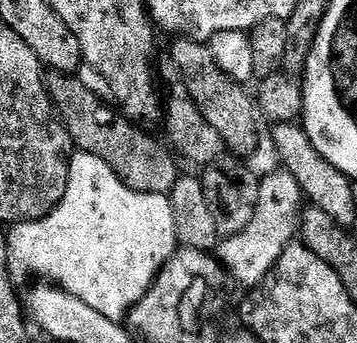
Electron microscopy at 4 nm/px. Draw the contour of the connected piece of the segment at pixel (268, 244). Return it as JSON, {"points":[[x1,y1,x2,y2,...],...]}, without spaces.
{"points":[[278,169,260,180,259,199,255,213,249,225,239,233,227,238,220,238,217,258,232,280,235,279,243,289,256,287,261,280,277,265,281,253,291,243,296,242,297,232,301,227,303,194,288,171]]}

